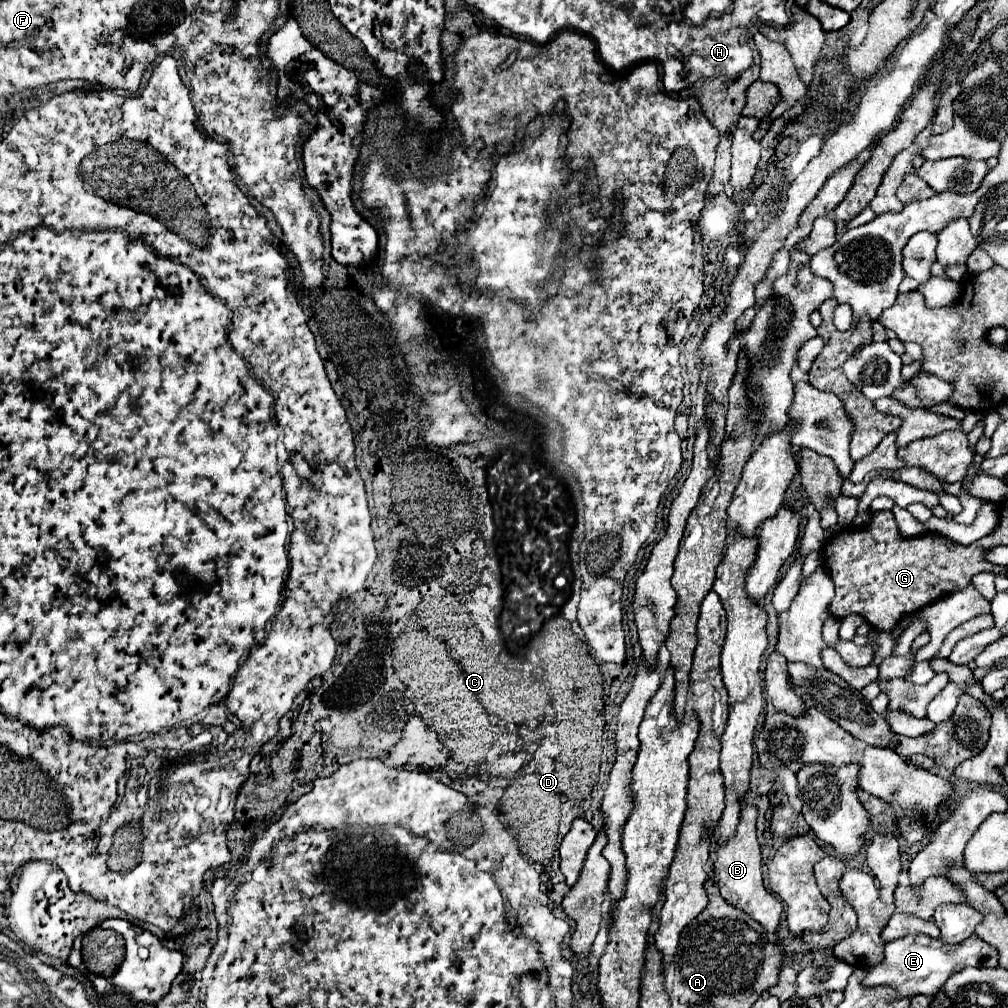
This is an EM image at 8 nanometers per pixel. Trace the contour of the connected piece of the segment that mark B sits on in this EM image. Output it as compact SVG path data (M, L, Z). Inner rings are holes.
M743 798L743 808L741 808L741 816L739 816L739 826L737 832L733 834L733 838L719 846L715 844L713 848L713 880L717 882L721 896L735 908L747 912L753 920L757 920L767 932L775 932L779 926L779 916L783 912L781 902L769 894L763 886L763 872L761 872L761 848L757 842L757 834L755 834L755 820L757 820L757 808L751 806L745 798Z

